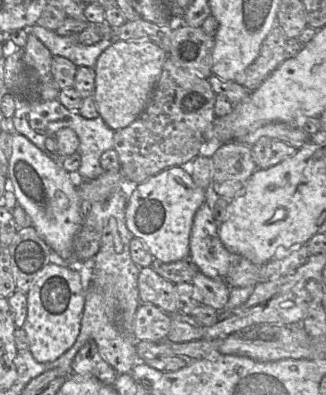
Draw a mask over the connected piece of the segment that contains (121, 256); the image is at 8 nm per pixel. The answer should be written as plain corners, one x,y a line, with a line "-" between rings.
128,180
123,181
105,202
92,203
89,212
84,216
84,222
87,222
88,218
94,220
96,222
96,229
101,232
100,249
98,253
91,258
95,259
96,268
93,260
91,259
86,261
68,261
67,263
70,268
76,270
80,274
84,294
84,308
81,318
80,332
73,344
73,347
77,349
66,363
56,367
58,369
72,369
72,362
75,355
88,340
95,341
100,355
106,363
108,363
116,371
117,374
130,375
130,372
135,364
144,363
144,361
140,360
136,354
136,339
133,335
135,312
141,304
138,292
138,276
141,268
138,267
131,259
130,242
133,235
127,228
125,217
129,197
136,186
136,184

